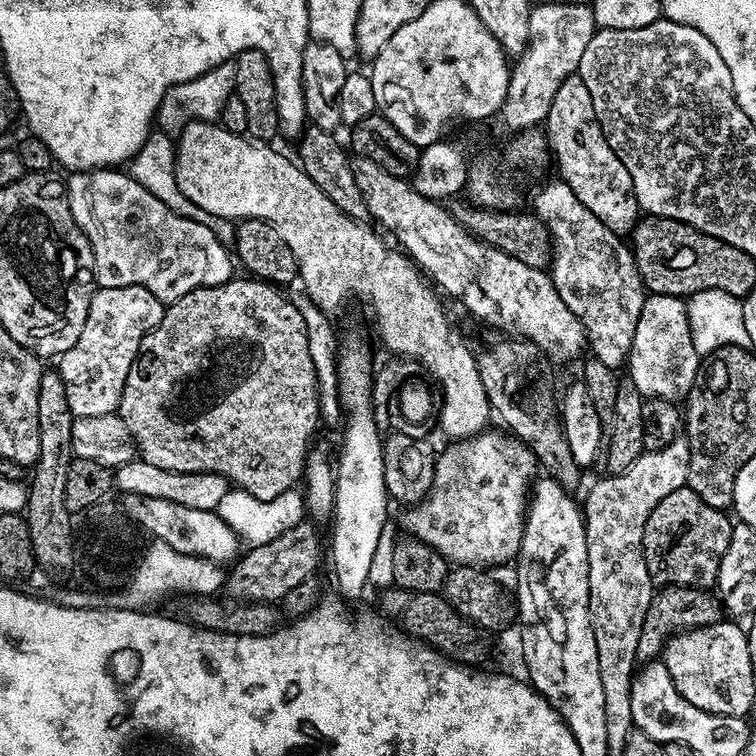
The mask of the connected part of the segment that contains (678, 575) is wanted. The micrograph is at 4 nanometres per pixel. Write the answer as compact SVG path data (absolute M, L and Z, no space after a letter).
M686 486L674 490L674 494L666 494L666 498L662 498L662 502L658 502L658 506L654 506L644 531L646 570L650 574L653 585L677 584L683 588L711 589L716 584L720 563L730 546L733 521L730 516L728 520L728 516L727 511L714 506L706 506L706 502L702 502L702 498L698 498L698 494L694 494L694 490L690 490Z

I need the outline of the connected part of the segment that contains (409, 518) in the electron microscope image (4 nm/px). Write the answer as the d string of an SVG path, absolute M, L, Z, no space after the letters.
M485 430L478 436L449 443L449 448L439 453L431 492L419 504L403 509L403 531L416 540L429 544L445 561L456 566L504 564L507 560L508 563L515 561L520 554L524 517L528 510L529 492L537 475L536 468L538 472L538 461L532 455L532 449L515 436L503 431L492 431Z

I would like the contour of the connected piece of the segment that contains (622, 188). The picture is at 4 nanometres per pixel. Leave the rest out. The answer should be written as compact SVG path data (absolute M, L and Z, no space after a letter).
M579 74L568 76L562 86L558 86L558 94L554 94L554 102L550 102L546 139L551 155L554 160L556 156L556 164L560 167L559 179L574 190L574 198L578 198L578 202L582 202L582 206L586 206L586 210L598 217L611 232L631 233L642 212L634 194L634 182L626 166L622 166L614 150L610 150L596 120L590 90L586 90L586 82L582 82Z

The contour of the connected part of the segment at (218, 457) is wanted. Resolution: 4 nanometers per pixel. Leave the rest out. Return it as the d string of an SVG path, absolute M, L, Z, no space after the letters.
M233 278L224 284L209 288L195 288L190 294L171 301L164 309L164 317L142 338L140 353L130 366L130 374L126 374L126 386L120 399L118 414L132 435L138 449L139 459L150 462L150 466L158 466L171 472L213 472L228 479L229 485L254 494L259 500L278 498L278 494L293 491L301 483L304 464L308 461L308 453L313 447L312 435L316 432L316 424L321 423L320 399L316 389L314 362L310 362L310 346L306 338L306 322L302 318L299 307L291 304L283 296L281 289L267 280L255 278Z

